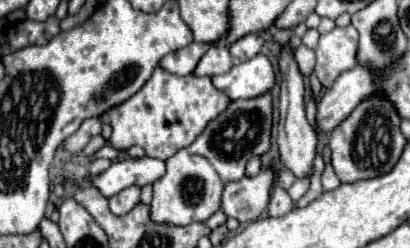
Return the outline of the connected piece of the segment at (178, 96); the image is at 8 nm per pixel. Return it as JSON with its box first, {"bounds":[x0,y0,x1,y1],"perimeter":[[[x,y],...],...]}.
{"bounds":[108,68,230,160],"perimeter":[[[156,68],[152,78],[134,96],[124,100],[124,104],[108,110],[112,124],[110,146],[128,150],[130,146],[138,144],[146,150],[148,158],[168,160],[178,150],[192,144],[206,128],[206,124],[214,120],[228,104],[230,98],[224,92],[216,90],[208,76],[176,76],[164,68]]]}

